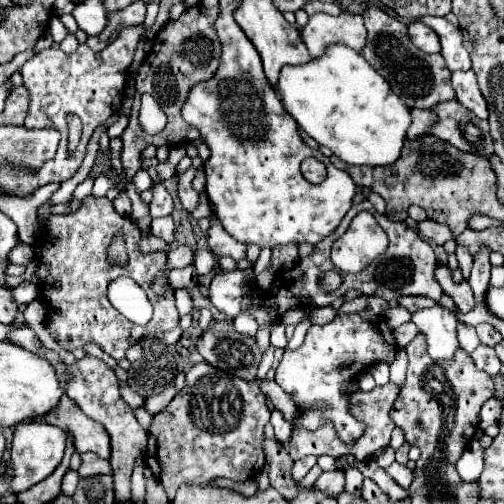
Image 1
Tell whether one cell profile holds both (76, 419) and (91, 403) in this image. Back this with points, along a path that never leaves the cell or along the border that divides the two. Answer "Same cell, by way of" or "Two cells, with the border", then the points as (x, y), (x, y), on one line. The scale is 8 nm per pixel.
Two cells, with the border (66, 393), (81, 407), (85, 415), (101, 423), (107, 430), (108, 438), (110, 438), (109, 460)

